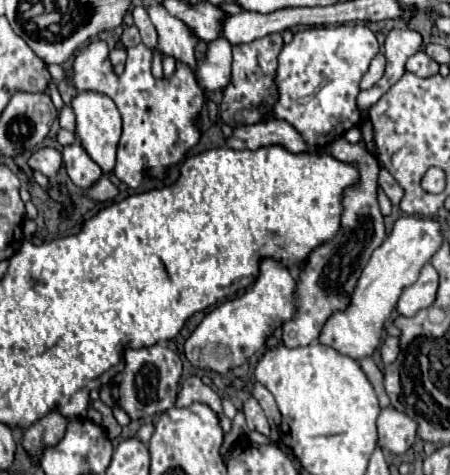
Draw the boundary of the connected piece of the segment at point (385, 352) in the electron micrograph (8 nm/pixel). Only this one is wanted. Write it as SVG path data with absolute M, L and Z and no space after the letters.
M387 335L383 345L381 345L381 359L383 359L383 363L385 365L393 363L397 359L397 355L399 355L399 339Z

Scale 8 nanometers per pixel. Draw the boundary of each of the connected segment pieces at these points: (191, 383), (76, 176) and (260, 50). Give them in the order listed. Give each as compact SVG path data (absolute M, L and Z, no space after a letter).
M189 377L189 379L183 381L181 391L177 395L177 407L191 405L193 401L207 403L211 409L217 409L217 413L221 411L221 399L219 399L219 395L211 387L207 387L199 377Z
M71 143L67 147L63 147L61 151L63 155L63 165L67 169L67 175L71 177L71 181L81 187L81 189L89 189L91 185L95 185L103 171L101 167L89 159L89 155L81 149L81 145L77 143Z
M271 33L247 45L233 47L231 83L225 87L223 101L221 101L221 119L229 127L235 129L243 125L255 125L255 123L265 121L273 113L273 107L279 101L275 75L277 75L277 57L281 49L283 49L281 33Z

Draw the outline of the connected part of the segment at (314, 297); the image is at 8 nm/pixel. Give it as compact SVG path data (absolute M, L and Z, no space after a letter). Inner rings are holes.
M341 135L339 139L335 139L327 145L327 151L337 161L355 165L359 171L359 181L349 185L343 193L343 199L341 199L343 213L341 213L339 233L331 241L325 241L319 247L315 247L311 251L311 255L307 257L303 269L297 275L297 279L299 279L299 283L297 283L297 295L299 295L297 317L283 325L283 343L287 347L301 347L301 345L313 343L319 337L321 327L327 321L327 317L335 309L345 309L345 305L349 305L349 295L351 295L363 267L367 265L371 253L387 237L385 225L383 225L383 215L381 215L381 209L377 203L379 165L377 165L377 159L369 153L365 141L359 139L357 143L349 143L345 139L345 135Z

